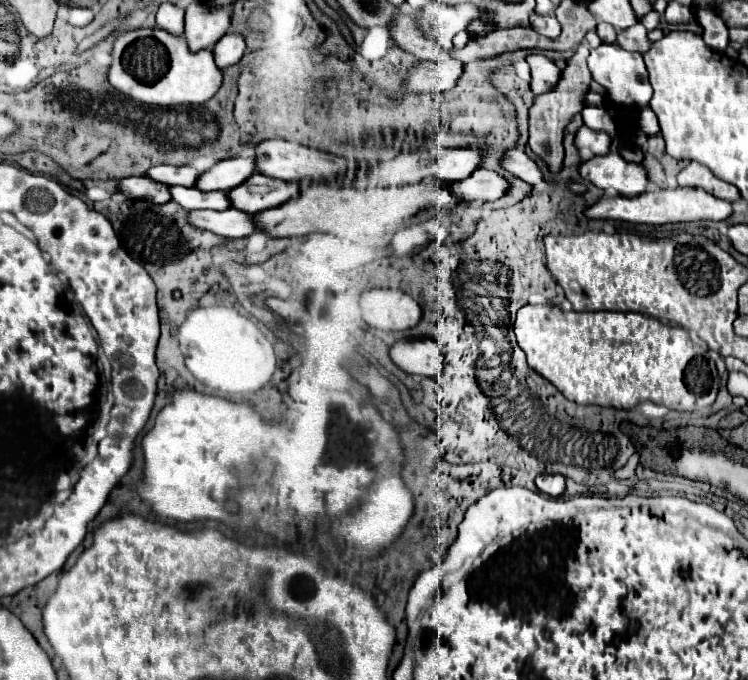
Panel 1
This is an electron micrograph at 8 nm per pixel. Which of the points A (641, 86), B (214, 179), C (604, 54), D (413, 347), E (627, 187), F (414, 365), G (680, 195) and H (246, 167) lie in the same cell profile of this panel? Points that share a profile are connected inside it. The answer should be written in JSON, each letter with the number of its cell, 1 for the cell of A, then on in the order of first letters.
{"A":1,"B":2,"C":1,"D":3,"E":4,"F":3,"G":5,"H":2}

